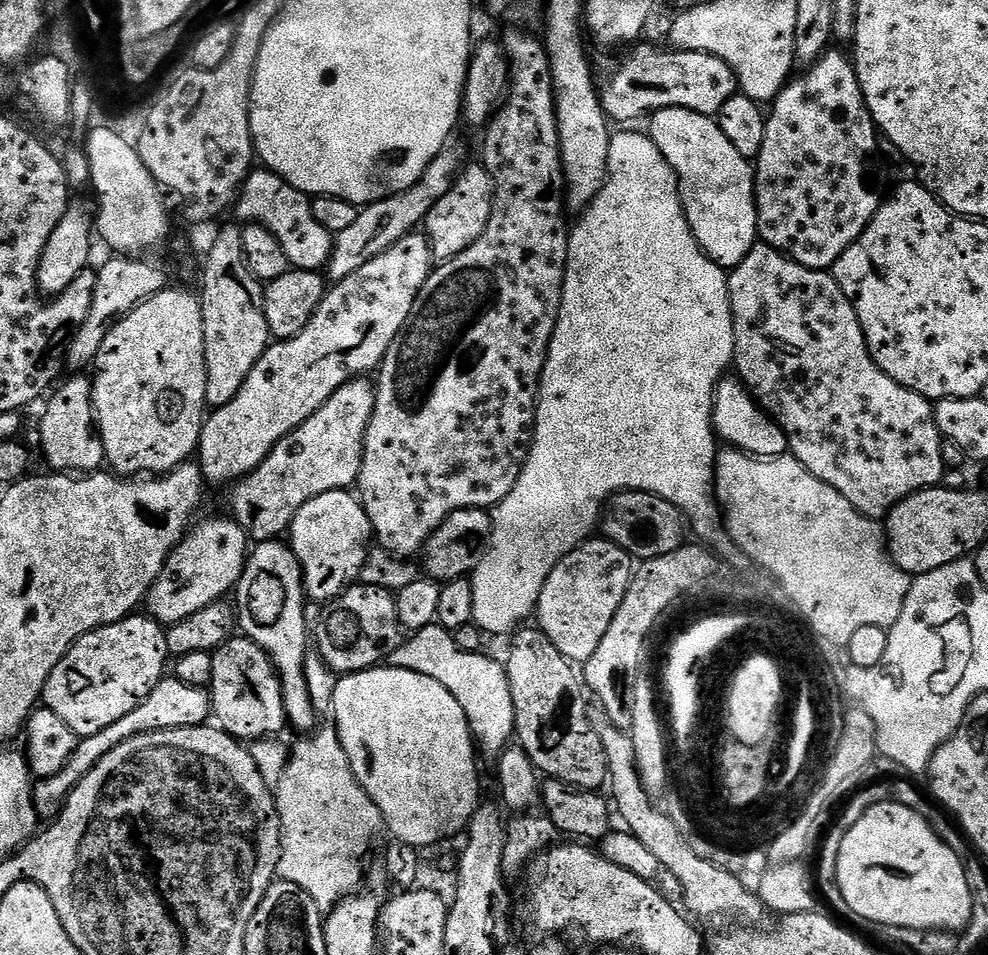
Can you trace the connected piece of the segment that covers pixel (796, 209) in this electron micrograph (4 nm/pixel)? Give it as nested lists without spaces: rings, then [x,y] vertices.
[[[828,50],[824,53],[823,56],[820,57],[819,60],[816,61],[815,64],[811,65],[811,67],[807,69],[807,72],[808,77],[798,77],[799,75],[797,75],[795,79],[784,85],[784,88],[781,89],[780,93],[778,93],[776,99],[771,102],[770,111],[766,116],[766,138],[762,138],[762,150],[760,151],[760,155],[757,156],[754,161],[754,175],[756,178],[756,230],[759,239],[763,241],[763,243],[770,245],[772,248],[777,248],[777,250],[779,250],[783,256],[789,256],[789,258],[791,258],[794,262],[798,262],[807,268],[819,268],[821,270],[828,270],[831,269],[832,265],[836,263],[837,258],[839,258],[843,252],[846,251],[846,249],[849,248],[849,246],[851,246],[853,242],[855,242],[866,230],[866,226],[868,223],[870,223],[870,221],[872,221],[874,214],[879,210],[882,203],[882,195],[880,196],[880,172],[878,169],[876,169],[876,164],[878,165],[878,129],[872,120],[870,110],[866,106],[866,98],[862,94],[862,86],[856,77],[855,63],[853,63],[849,57],[847,60],[847,58],[844,57],[842,53],[834,52],[834,50]]]

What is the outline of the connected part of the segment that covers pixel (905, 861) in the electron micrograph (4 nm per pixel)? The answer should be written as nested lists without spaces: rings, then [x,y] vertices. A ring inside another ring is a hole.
[[[872,804],[870,810],[856,816],[854,826],[846,830],[838,850],[836,878],[844,899],[843,907],[872,924],[884,924],[885,929],[909,928],[913,934],[932,934],[937,930],[956,934],[972,921],[972,895],[958,854],[940,841],[917,812],[901,804]]]

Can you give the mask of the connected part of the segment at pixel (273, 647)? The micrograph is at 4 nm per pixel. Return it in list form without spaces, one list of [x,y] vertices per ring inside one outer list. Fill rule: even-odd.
[[[265,540],[251,549],[244,573],[234,589],[234,616],[239,631],[264,649],[280,675],[288,724],[296,727],[300,734],[308,734],[317,727],[318,713],[304,677],[304,663],[310,655],[310,624],[308,628],[308,620],[304,617],[304,571],[291,547],[280,543],[284,542]]]

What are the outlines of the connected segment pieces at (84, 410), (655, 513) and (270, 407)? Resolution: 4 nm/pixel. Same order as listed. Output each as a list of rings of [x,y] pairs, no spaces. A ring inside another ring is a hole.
[[[72,374],[47,397],[48,405],[40,420],[40,448],[45,462],[52,467],[49,469],[56,474],[91,474],[106,464],[104,443],[100,441],[96,411],[92,408],[92,380],[80,375],[84,374]]]
[[[619,492],[618,495],[610,497],[604,505],[602,513],[602,536],[614,546],[622,549],[633,561],[643,562],[662,558],[662,554],[670,554],[674,550],[683,548],[686,543],[686,521],[684,515],[666,498],[658,498],[653,492]]]
[[[413,234],[394,242],[390,250],[366,262],[366,266],[350,274],[350,278],[335,281],[325,291],[324,301],[308,325],[294,338],[269,343],[254,370],[250,370],[246,382],[242,382],[242,390],[238,390],[238,394],[234,394],[226,406],[215,409],[205,419],[198,449],[198,463],[205,481],[209,485],[231,486],[243,480],[256,471],[256,467],[271,454],[279,440],[305,424],[343,384],[353,378],[363,377],[371,368],[372,371],[379,369],[394,338],[404,331],[404,323],[410,318],[416,295],[433,271],[432,247],[428,245],[428,237]]]

